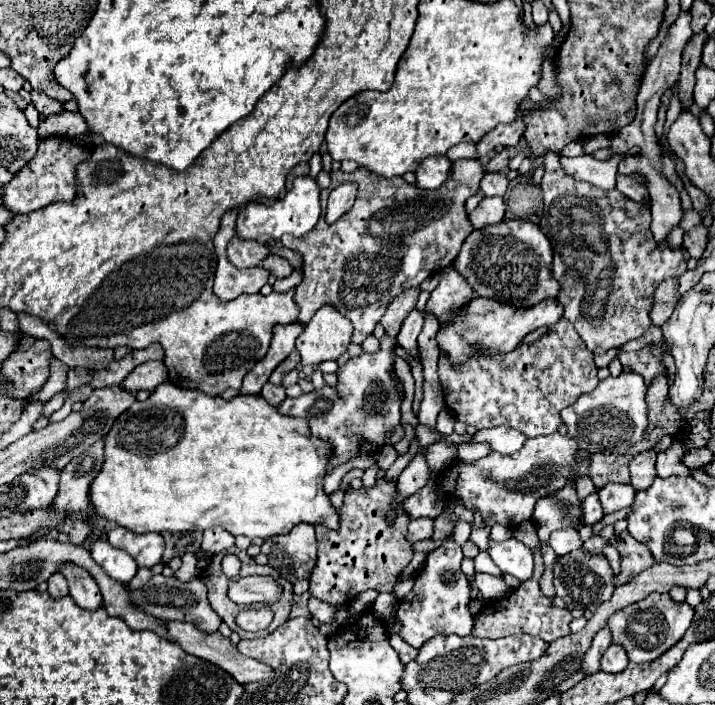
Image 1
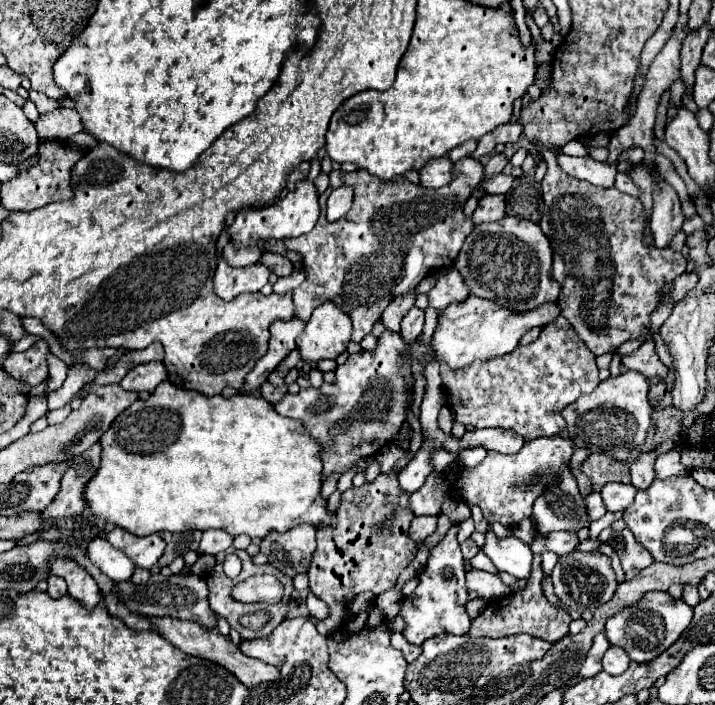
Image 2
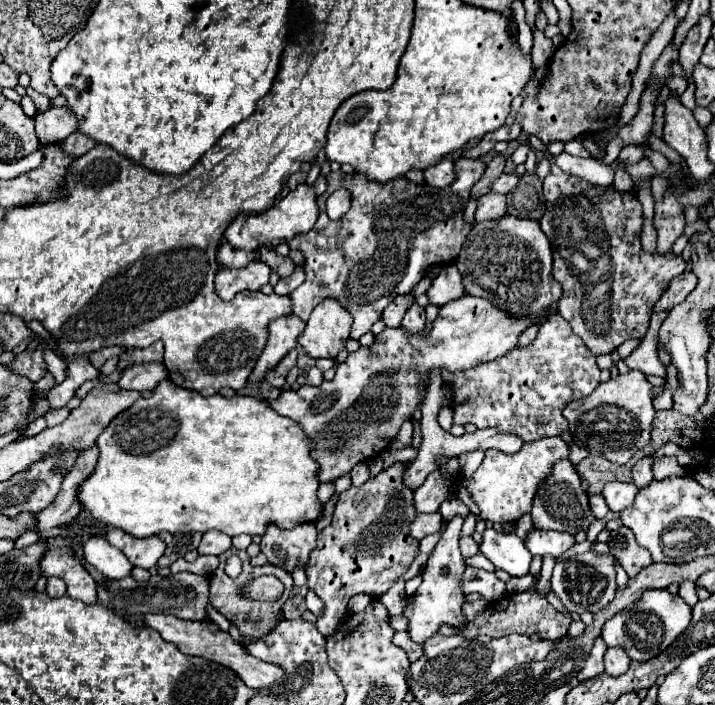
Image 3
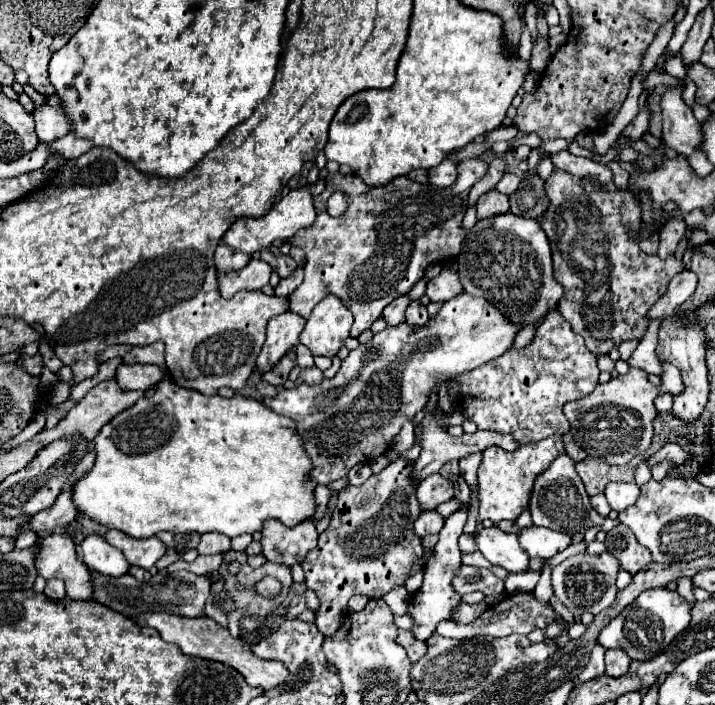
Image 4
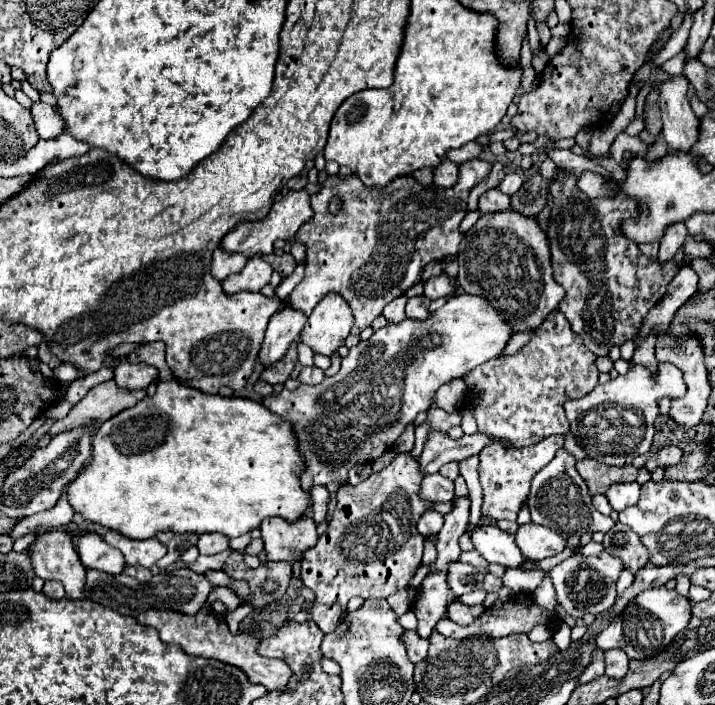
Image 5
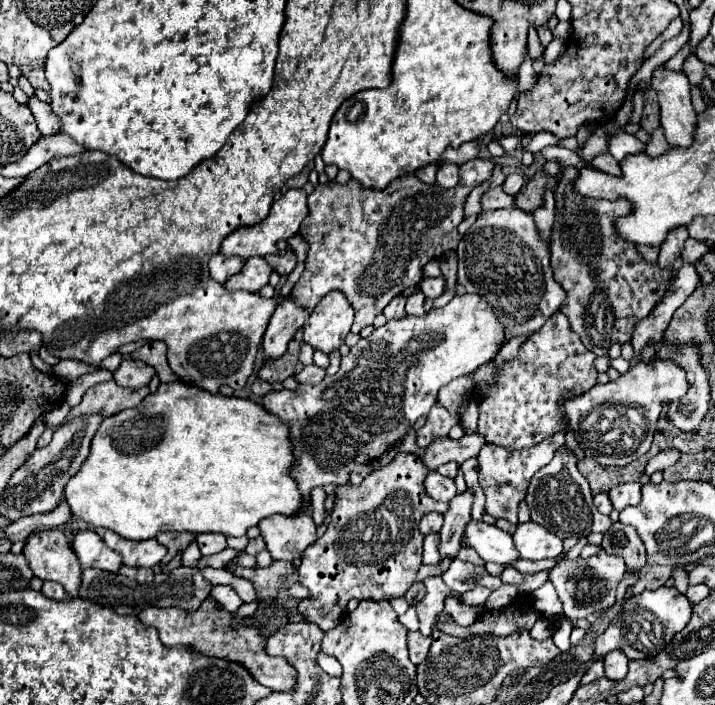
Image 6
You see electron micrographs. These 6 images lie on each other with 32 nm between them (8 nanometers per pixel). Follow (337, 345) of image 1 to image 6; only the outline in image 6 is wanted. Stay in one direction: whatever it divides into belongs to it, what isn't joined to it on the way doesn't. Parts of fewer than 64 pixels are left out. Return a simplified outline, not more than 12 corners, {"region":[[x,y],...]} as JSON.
{"region":[[328,292],[304,324],[304,342],[332,352],[344,344],[354,308]]}

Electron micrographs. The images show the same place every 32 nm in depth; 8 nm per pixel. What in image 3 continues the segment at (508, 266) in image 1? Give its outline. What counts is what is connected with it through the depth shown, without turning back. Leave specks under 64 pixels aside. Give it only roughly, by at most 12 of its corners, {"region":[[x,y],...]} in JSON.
{"region":[[506,214],[474,224],[456,266],[512,318],[562,296],[548,238]]}

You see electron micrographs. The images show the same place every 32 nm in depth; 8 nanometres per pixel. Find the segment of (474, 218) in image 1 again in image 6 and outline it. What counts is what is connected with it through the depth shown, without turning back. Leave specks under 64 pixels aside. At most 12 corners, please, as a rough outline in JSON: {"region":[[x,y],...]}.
{"region":[[504,186],[488,190],[482,196],[482,210],[510,208],[514,198]]}

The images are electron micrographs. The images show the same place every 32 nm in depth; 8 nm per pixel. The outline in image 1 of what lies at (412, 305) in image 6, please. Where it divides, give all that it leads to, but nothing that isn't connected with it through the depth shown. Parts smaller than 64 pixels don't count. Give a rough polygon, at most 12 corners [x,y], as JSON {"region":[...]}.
{"region":[[412,310],[398,332],[400,346],[416,356],[424,314]]}

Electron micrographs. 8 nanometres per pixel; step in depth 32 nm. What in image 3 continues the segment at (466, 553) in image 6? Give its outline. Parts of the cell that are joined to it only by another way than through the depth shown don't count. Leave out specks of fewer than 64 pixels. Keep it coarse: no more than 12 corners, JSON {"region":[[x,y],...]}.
{"region":[[482,552],[464,558],[467,566],[494,572],[494,566]]}

